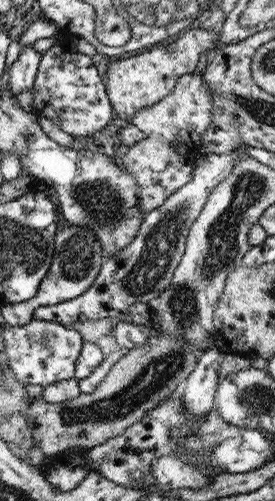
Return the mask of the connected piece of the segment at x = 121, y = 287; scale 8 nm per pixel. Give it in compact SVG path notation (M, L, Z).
M238 151L220 154L204 153L193 167L193 178L176 193L168 197L165 204L146 214L141 230L126 248L112 258L104 260L101 272L90 289L81 297L51 306L40 306L34 310L32 319L68 326L86 320L116 318L127 321L130 307L136 303L153 304L160 294L169 289L181 258L191 226L203 212L211 193L237 166Z

